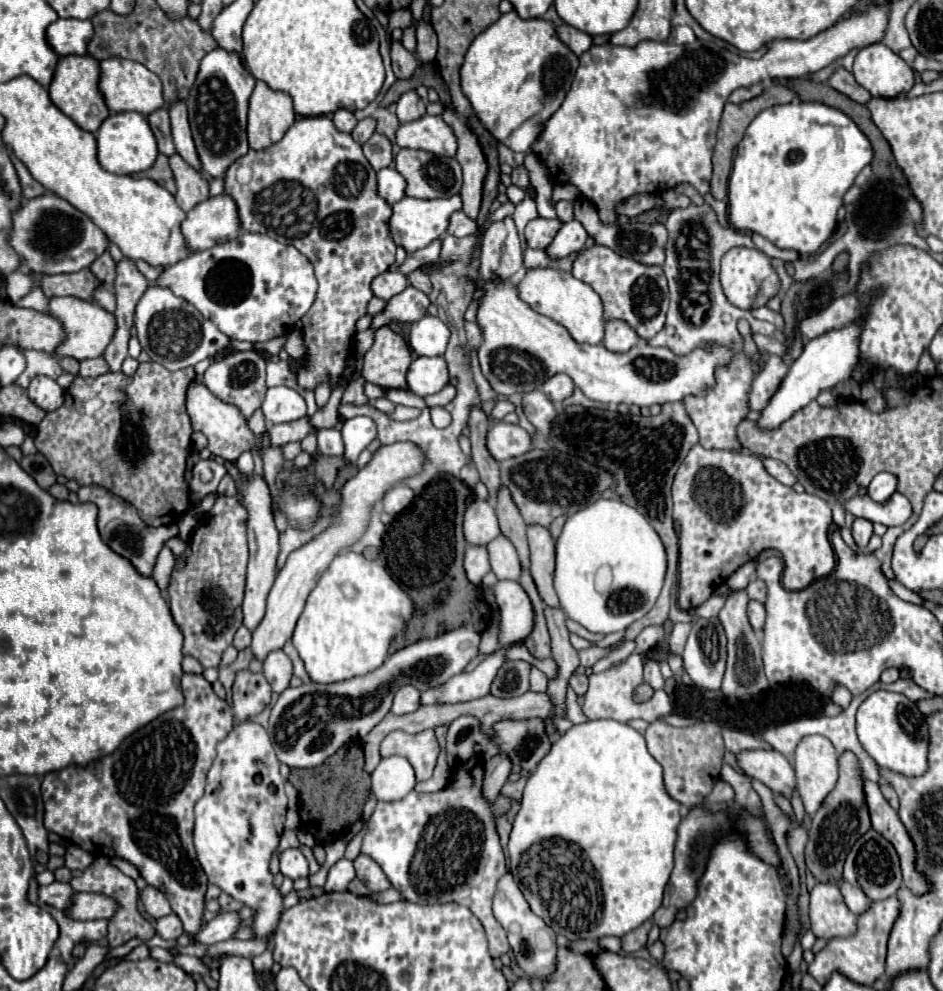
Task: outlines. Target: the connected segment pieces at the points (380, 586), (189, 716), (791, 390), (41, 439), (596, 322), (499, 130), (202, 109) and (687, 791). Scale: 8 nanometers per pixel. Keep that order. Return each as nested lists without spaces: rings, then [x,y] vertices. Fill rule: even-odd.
[[[346,551],[338,553],[330,567],[322,573],[320,581],[308,595],[306,609],[302,611],[300,623],[296,623],[292,643],[306,665],[306,671],[316,683],[346,681],[356,675],[366,675],[378,669],[386,655],[390,641],[404,629],[414,607],[410,597],[398,587],[398,583],[388,575],[388,571],[378,561],[368,561],[364,555]]]
[[[184,675],[182,693],[186,695],[182,707],[166,711],[140,731],[126,737],[112,755],[106,755],[88,767],[66,767],[44,775],[42,799],[46,809],[44,827],[48,831],[70,839],[94,857],[120,857],[136,865],[146,883],[166,895],[172,911],[180,917],[184,931],[192,939],[202,925],[204,893],[208,885],[192,845],[194,805],[204,795],[206,773],[216,759],[216,745],[232,731],[234,719],[228,703],[216,697],[212,685],[202,675]]]
[[[850,325],[842,331],[830,331],[806,343],[802,355],[792,363],[778,391],[770,397],[768,405],[762,409],[760,419],[756,421],[758,429],[760,431],[778,429],[784,421],[788,421],[792,415],[804,409],[810,401],[814,401],[822,389],[832,389],[836,383],[850,379],[858,361],[858,333],[860,329],[856,325]]]
[[[140,363],[138,371],[134,373],[134,377],[126,377],[124,373],[106,373],[106,375],[100,375],[96,379],[84,379],[84,377],[74,377],[72,385],[66,389],[66,399],[64,399],[64,405],[56,411],[50,411],[46,413],[46,417],[40,421],[38,425],[38,433],[34,437],[34,443],[36,443],[36,449],[48,459],[48,463],[52,463],[52,469],[56,471],[56,475],[64,475],[66,479],[76,479],[78,485],[100,485],[100,487],[106,487],[110,489],[114,495],[122,497],[124,501],[132,503],[136,509],[138,509],[138,515],[140,519],[144,519],[146,525],[152,525],[152,527],[158,527],[158,525],[172,525],[172,523],[178,523],[182,519],[182,515],[188,511],[190,507],[190,501],[188,501],[188,483],[184,481],[184,471],[186,471],[186,459],[188,459],[188,453],[190,453],[190,435],[192,435],[192,425],[190,425],[190,417],[186,413],[186,387],[188,383],[196,377],[194,369],[192,367],[186,367],[186,369],[180,369],[180,371],[168,371],[166,367],[162,367],[160,363]]]
[[[532,267],[526,269],[524,279],[516,285],[518,295],[524,303],[528,303],[536,313],[550,317],[568,329],[576,343],[598,345],[604,337],[604,317],[602,317],[602,301],[598,293],[586,285],[584,281],[572,277],[566,271],[558,271],[552,267]]]
[[[516,11],[502,15],[486,31],[482,31],[470,45],[464,63],[460,67],[462,93],[472,105],[474,115],[490,131],[490,135],[516,153],[532,151],[532,143],[540,139],[544,123],[558,111],[568,87],[578,69],[578,57],[558,39],[554,25],[544,19],[520,19]]]
[[[216,47],[200,61],[200,71],[188,95],[188,117],[192,137],[202,161],[202,171],[222,177],[226,169],[248,151],[246,111],[256,79],[244,67],[240,53]]]
[[[650,723],[644,737],[650,755],[664,769],[664,787],[668,795],[686,809],[700,805],[720,777],[722,755],[724,755],[720,727],[716,723],[700,723],[694,727],[672,727],[672,725]]]

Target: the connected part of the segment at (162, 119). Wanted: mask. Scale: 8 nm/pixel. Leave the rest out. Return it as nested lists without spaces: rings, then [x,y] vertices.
[[[166,107],[156,109],[156,111],[150,113],[146,119],[148,119],[150,127],[152,127],[152,133],[154,133],[156,141],[158,141],[160,153],[172,155],[176,149],[174,149],[172,135],[170,135],[170,117],[168,117],[168,109],[166,109]]]

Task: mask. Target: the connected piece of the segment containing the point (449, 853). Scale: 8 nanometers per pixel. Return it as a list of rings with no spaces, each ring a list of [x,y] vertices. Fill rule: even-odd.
[[[470,757],[466,763],[458,767],[454,773],[454,779],[438,791],[438,793],[408,793],[402,801],[378,801],[374,813],[368,819],[366,825],[366,835],[362,839],[362,855],[368,855],[374,859],[394,889],[402,893],[402,897],[410,903],[458,903],[468,907],[484,925],[488,945],[490,945],[490,955],[500,957],[506,953],[508,941],[506,941],[506,931],[500,927],[496,917],[492,915],[492,897],[496,891],[498,879],[506,873],[506,861],[504,861],[504,851],[500,845],[500,837],[496,833],[496,819],[504,815],[510,809],[510,797],[508,795],[498,795],[492,803],[484,799],[482,795],[484,787],[484,767],[480,757]]]

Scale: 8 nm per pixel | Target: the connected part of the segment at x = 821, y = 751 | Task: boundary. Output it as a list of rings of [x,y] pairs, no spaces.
[[[806,735],[796,747],[794,771],[804,809],[814,815],[836,785],[838,753],[822,735]]]

